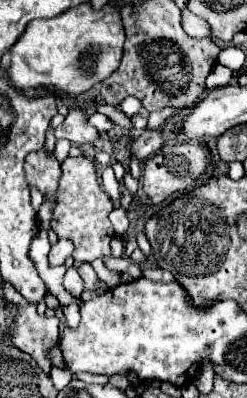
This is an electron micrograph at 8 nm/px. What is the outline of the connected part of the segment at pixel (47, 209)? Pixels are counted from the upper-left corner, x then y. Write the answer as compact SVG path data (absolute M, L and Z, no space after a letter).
M34 151L26 155L24 163L28 185L44 195L44 203L38 211L40 227L50 231L50 217L54 213L54 193L58 193L58 177L62 177L60 163L54 155L44 155L44 151Z

